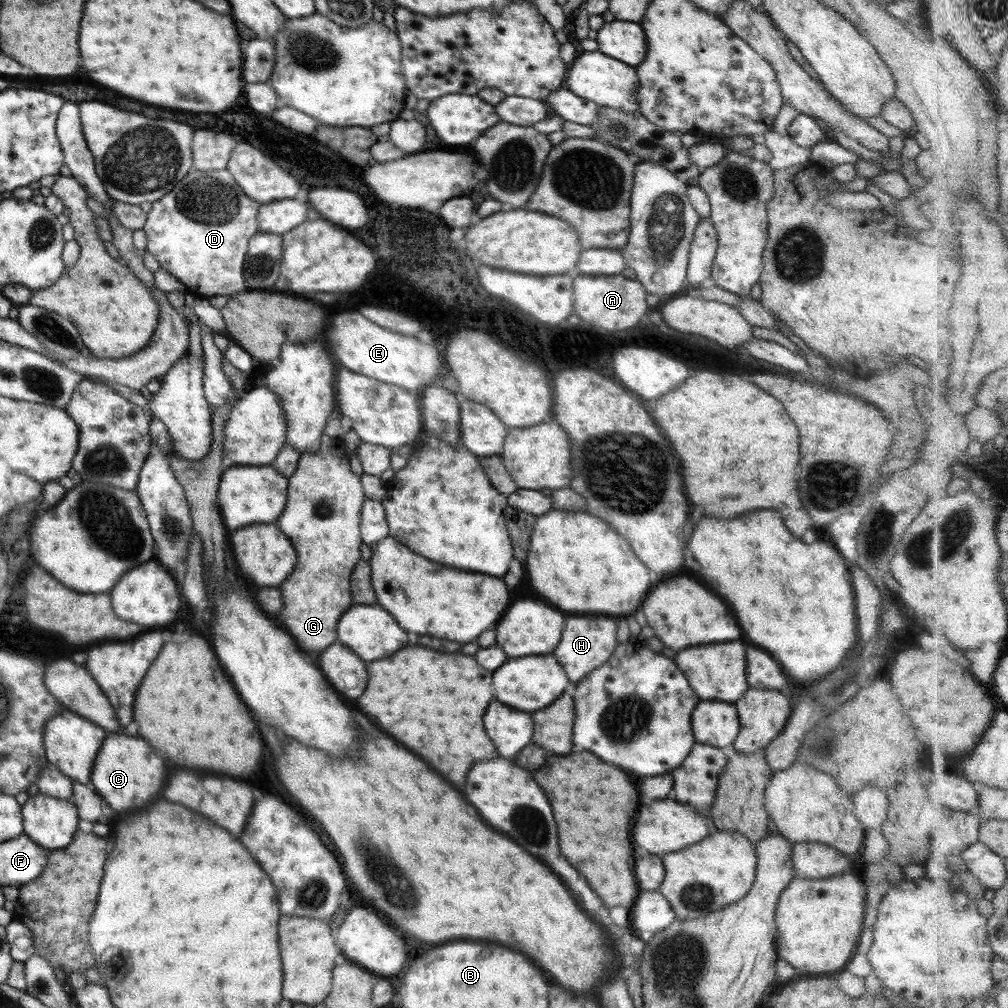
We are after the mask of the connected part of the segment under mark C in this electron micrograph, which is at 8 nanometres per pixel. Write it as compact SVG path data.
M123 733L106 734L95 755L89 782L115 812L129 814L157 798L157 792L163 788L161 778L165 778L163 766L163 760L151 754L151 746L145 740Z

